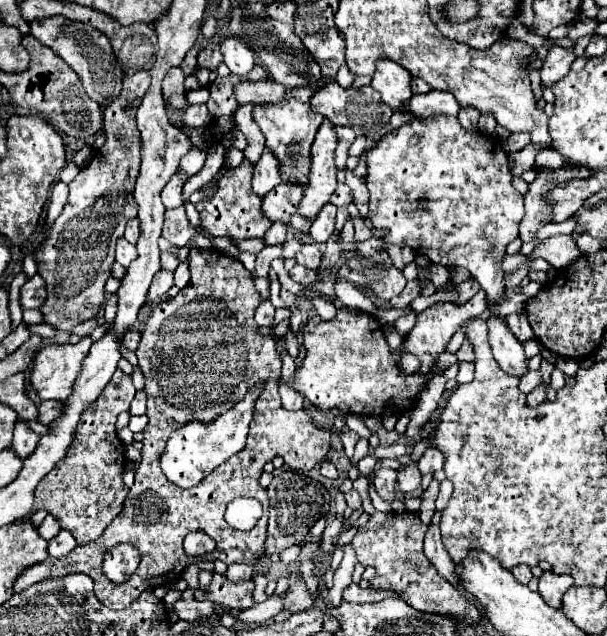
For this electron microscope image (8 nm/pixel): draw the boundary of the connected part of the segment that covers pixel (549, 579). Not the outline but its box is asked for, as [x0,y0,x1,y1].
[539,572,573,608]

